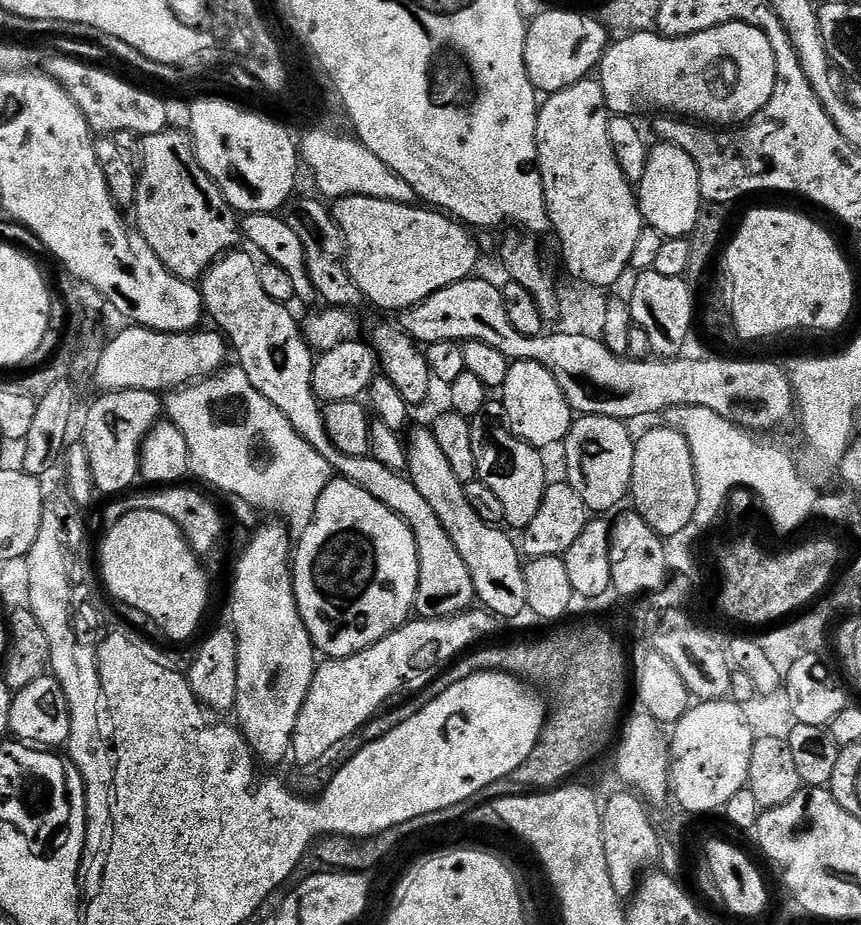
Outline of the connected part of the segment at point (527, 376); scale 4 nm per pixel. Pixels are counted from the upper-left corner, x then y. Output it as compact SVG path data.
M514 360L509 363L502 403L504 419L513 434L537 450L563 442L574 423L574 413L562 394L562 386L558 386L554 374L550 374L546 366L538 366L538 362Z

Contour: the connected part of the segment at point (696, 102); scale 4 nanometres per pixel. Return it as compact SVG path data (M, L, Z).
M742 22L704 26L682 36L661 36L659 31L649 30L613 39L600 59L598 79L609 113L617 116L636 118L639 112L660 112L656 114L679 114L708 126L743 126L774 94L776 59L774 50L770 50L770 38Z

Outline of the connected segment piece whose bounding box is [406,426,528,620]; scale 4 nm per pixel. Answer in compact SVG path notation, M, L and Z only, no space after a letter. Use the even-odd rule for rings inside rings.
M431 427L414 428L406 436L407 475L414 482L414 486L418 486L422 498L426 498L428 505L433 508L446 534L450 534L458 554L462 554L462 562L466 562L466 570L470 570L470 578L474 578L477 601L496 618L505 616L512 620L515 616L525 615L528 599L522 552L517 541L511 540L503 527L487 524L482 522L482 518L478 518L478 513L472 509L470 502L466 502L465 484L458 482L450 467L450 461L434 438Z

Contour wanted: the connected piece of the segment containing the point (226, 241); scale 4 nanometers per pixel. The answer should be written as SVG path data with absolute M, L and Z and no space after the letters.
M172 131L143 137L138 152L141 160L140 164L138 160L134 224L166 270L178 278L196 282L224 253L237 247L238 216L196 161L191 135L187 131Z

